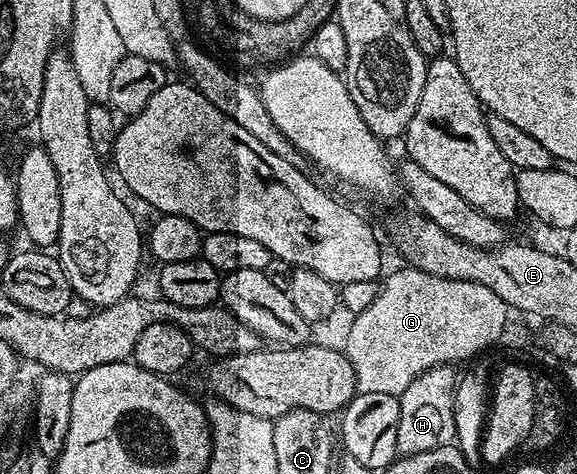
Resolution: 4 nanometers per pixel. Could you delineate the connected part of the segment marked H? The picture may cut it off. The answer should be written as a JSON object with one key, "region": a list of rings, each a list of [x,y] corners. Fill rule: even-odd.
{"region":[[[439,366],[427,369],[421,376],[415,379],[411,385],[399,396],[399,437],[397,438],[397,454],[414,455],[415,453],[427,453],[431,449],[448,447],[456,440],[455,413],[453,412],[453,393],[458,383],[458,372],[453,372],[452,366]]]}

